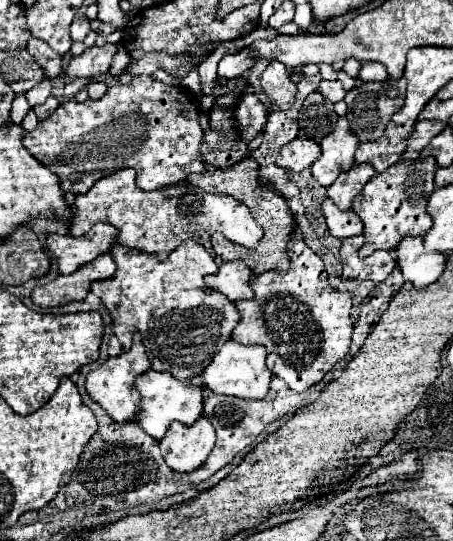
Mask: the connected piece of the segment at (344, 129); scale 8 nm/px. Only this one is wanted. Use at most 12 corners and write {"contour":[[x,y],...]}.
{"contour":[[348,119],[320,143],[322,155],[310,167],[320,185],[330,187],[352,169],[360,141]]}

